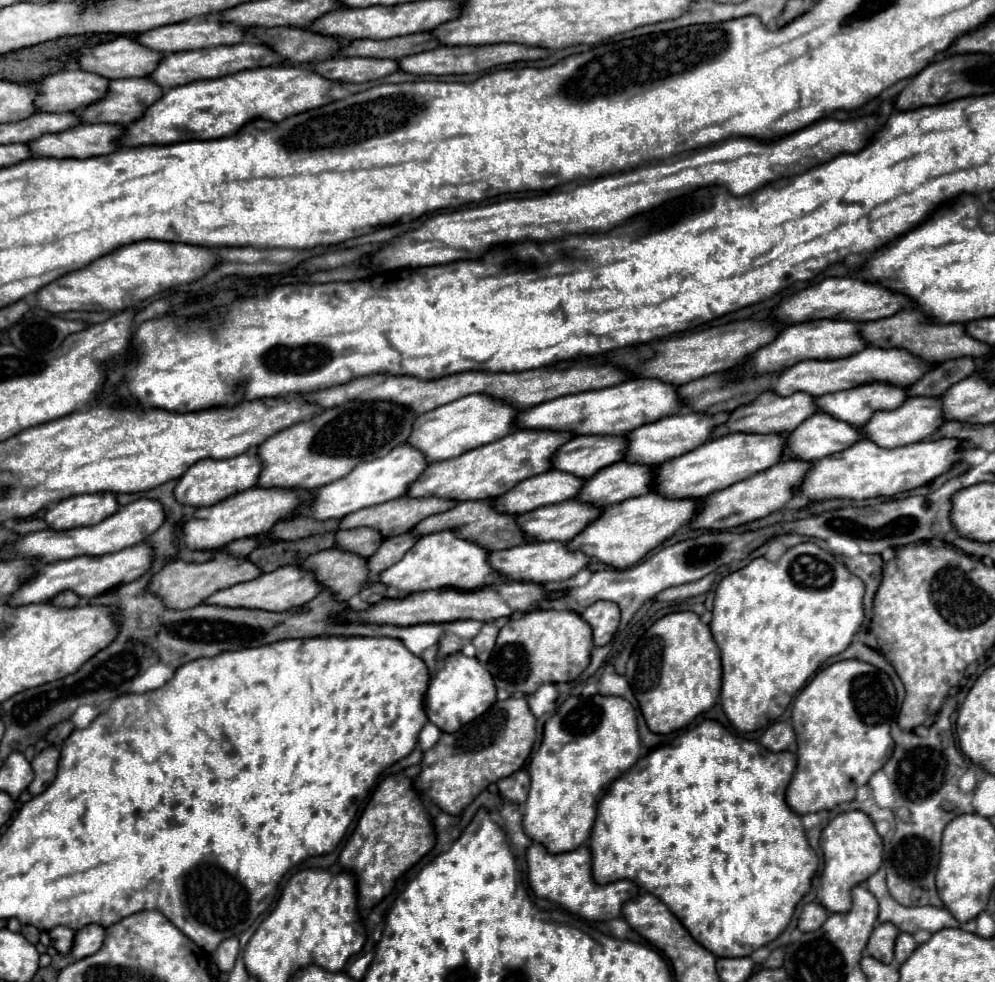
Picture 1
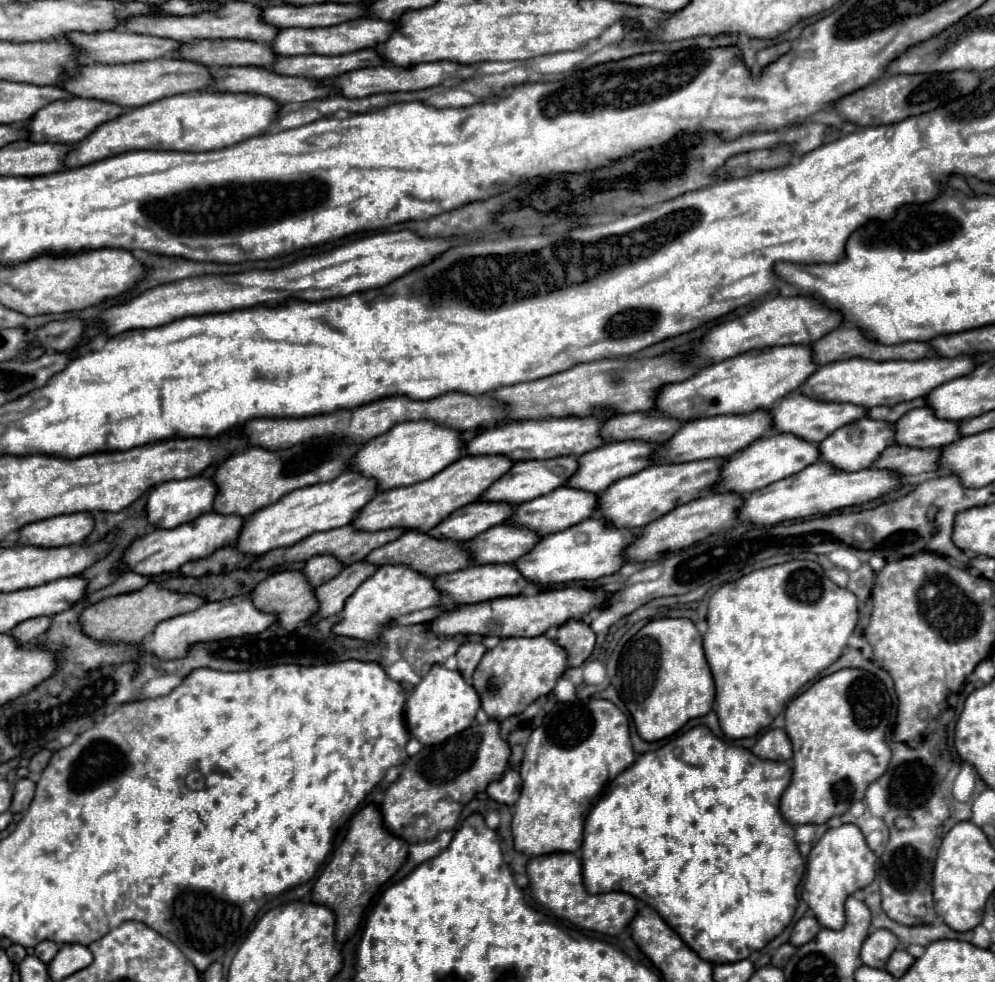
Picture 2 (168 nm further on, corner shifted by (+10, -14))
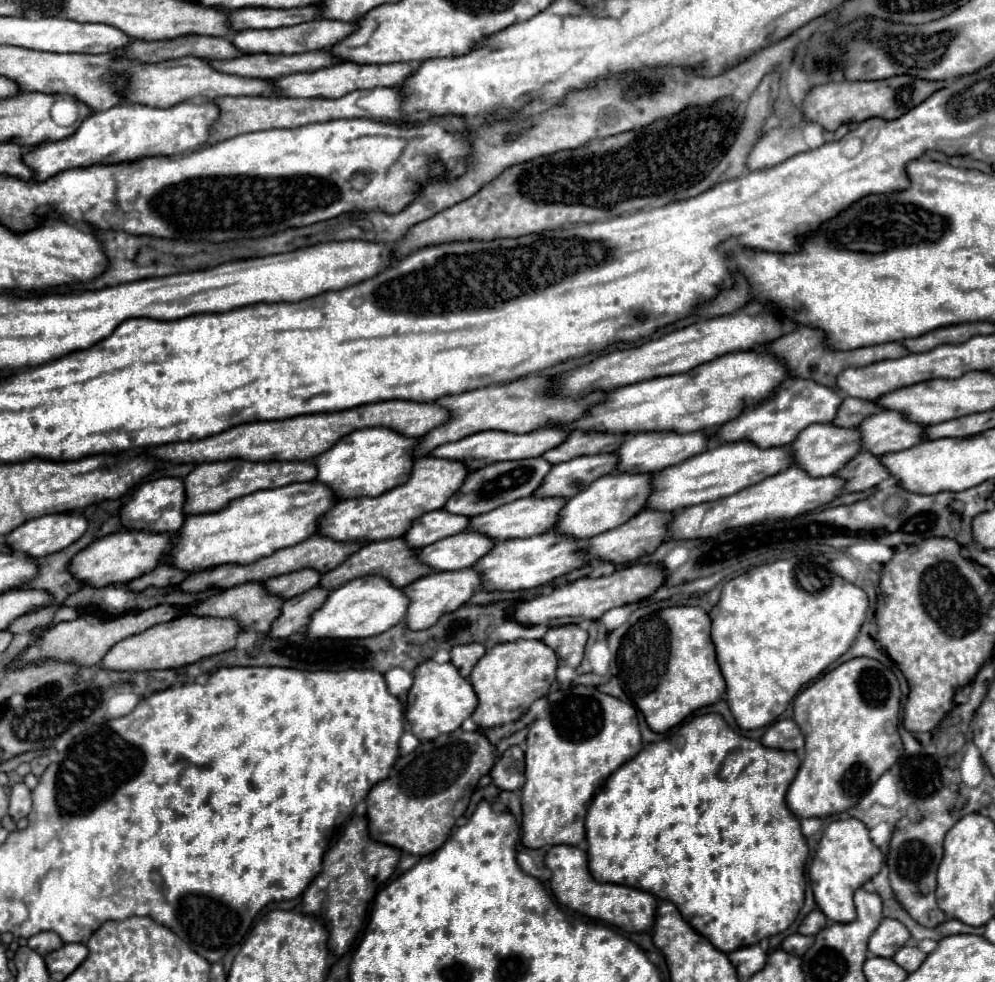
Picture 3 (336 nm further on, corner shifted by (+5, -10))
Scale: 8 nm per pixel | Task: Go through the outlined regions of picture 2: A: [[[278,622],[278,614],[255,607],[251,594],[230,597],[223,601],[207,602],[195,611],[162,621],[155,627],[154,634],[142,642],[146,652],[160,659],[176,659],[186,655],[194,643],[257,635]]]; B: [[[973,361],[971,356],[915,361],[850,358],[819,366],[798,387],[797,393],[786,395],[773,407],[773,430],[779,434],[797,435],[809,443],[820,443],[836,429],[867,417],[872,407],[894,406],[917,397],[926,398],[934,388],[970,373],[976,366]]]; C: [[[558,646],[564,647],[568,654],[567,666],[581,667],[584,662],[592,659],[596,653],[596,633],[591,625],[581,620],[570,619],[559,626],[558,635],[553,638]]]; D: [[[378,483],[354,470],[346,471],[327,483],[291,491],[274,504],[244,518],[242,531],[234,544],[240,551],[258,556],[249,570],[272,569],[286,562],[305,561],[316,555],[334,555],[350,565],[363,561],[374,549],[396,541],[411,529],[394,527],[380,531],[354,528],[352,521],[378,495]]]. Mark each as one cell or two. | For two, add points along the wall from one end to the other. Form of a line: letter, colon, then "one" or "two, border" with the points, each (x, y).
A: one
B: two, border (797, 393), (833, 402), (852, 402), (867, 410)
C: one
D: two, border (351, 524), (314, 532), (294, 544), (276, 548), (258, 556)

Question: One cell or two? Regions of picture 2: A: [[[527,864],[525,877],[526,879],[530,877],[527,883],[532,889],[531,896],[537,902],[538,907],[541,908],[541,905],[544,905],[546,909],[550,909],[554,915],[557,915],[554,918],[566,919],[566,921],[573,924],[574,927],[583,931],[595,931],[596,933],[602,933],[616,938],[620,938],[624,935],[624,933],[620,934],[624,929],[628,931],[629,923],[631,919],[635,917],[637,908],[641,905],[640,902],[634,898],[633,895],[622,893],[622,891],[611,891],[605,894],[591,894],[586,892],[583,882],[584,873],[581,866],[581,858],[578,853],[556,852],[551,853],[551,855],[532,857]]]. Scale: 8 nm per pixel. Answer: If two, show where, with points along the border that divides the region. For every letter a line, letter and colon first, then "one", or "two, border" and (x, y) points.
A: one

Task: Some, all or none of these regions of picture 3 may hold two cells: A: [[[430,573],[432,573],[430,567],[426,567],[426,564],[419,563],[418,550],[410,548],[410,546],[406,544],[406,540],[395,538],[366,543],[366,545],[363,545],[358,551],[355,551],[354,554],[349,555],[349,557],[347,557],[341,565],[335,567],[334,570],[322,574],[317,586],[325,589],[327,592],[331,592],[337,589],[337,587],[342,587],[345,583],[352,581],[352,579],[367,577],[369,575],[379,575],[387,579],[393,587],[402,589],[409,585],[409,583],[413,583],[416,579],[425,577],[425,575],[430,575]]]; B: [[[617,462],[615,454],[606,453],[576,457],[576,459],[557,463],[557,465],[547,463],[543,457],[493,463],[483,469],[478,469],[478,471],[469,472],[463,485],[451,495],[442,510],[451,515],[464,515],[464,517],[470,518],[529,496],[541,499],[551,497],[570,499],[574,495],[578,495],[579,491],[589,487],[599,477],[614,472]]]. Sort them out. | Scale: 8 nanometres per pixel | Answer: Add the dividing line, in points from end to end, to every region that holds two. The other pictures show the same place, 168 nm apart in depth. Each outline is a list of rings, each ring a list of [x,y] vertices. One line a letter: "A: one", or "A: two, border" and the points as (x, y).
A: one
B: two, border (552, 465), (542, 481), (532, 491), (532, 495)

